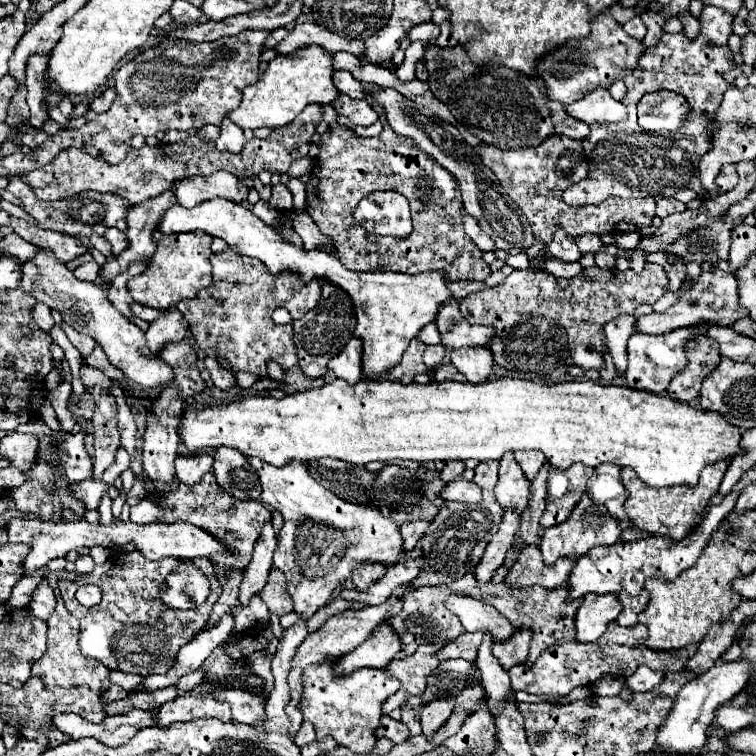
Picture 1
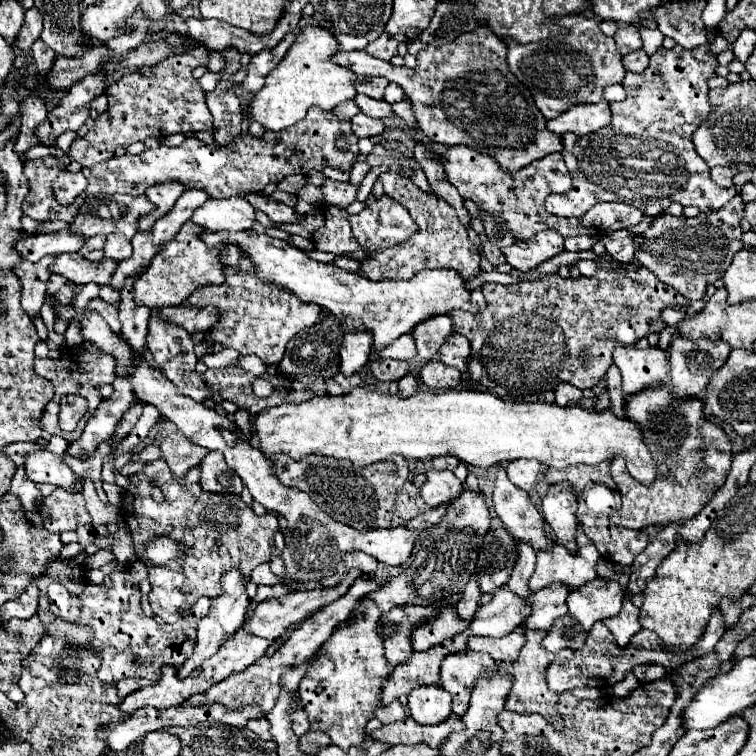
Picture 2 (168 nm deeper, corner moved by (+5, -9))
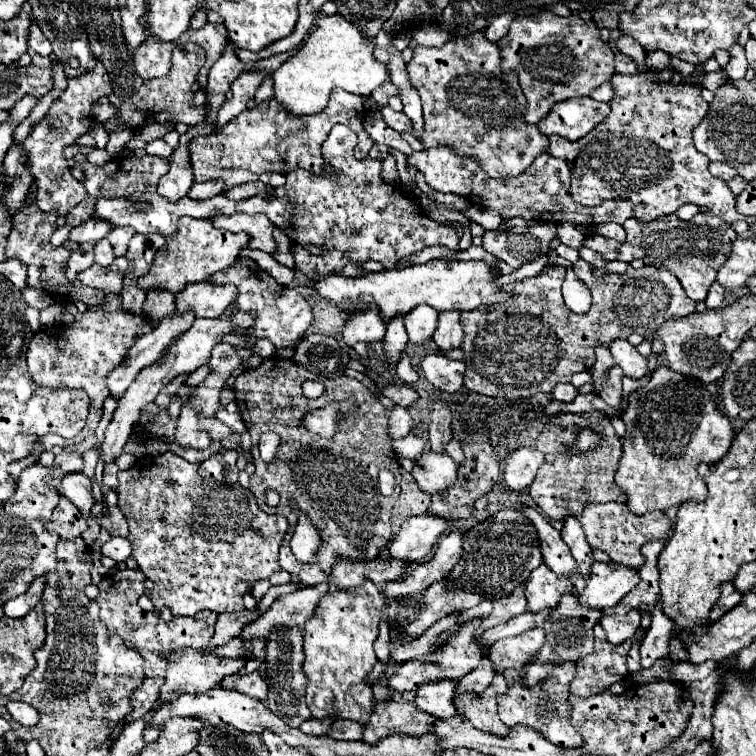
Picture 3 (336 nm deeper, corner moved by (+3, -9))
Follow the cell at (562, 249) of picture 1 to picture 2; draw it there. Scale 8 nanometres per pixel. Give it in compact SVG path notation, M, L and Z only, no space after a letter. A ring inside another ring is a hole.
M554 230L538 232L530 240L516 240L516 244L502 248L506 262L520 272L530 272L540 262L562 252L564 252L564 238L558 236L558 232Z

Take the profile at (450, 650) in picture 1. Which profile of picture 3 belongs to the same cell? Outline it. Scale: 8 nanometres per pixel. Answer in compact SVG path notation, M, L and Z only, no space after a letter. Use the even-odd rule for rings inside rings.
M498 672L494 676L494 682L486 688L484 694L476 696L476 694L456 694L454 696L454 706L458 710L460 716L468 718L472 722L474 728L480 728L484 732L492 732L492 734L508 734L508 726L504 726L498 720L498 712L496 712L496 696L506 692L506 680L504 676Z

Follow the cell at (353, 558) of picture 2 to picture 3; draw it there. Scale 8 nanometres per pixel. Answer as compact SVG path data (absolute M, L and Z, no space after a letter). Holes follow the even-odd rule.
M274 356L264 360L256 370L250 372L242 372L236 382L234 382L234 398L238 402L238 410L246 422L248 432L252 434L252 456L256 462L256 470L254 476L250 476L250 490L254 492L254 496L258 498L258 506L266 512L266 514L282 514L288 518L290 528L282 540L280 546L280 556L278 556L278 564L282 570L296 574L304 586L314 586L320 584L322 580L328 580L328 576L332 574L332 562L338 558L346 558L352 562L370 562L374 558L380 556L380 552L388 546L388 542L392 540L392 530L390 530L390 512L392 512L392 504L400 492L400 464L398 464L398 456L392 450L392 442L394 438L388 434L388 410L378 402L378 398L358 380L348 378L348 376L338 376L338 378L322 378L326 392L316 398L316 400L308 400L302 396L302 382L304 380L312 380L314 376L306 370L300 368L298 364L294 364L292 360L286 360L282 356ZM330 402L338 402L338 404L346 404L346 402L354 402L356 404L356 420L352 422L352 432L348 432L348 436L336 436L336 440L316 440L314 436L308 436L308 432L304 432L300 428L300 416L312 408L322 408L324 404ZM264 432L276 432L282 440L278 456L274 462L264 462L258 454L258 438ZM380 470L390 470L396 476L396 490L392 496L382 496L378 490L378 474ZM274 488L280 494L280 502L278 506L268 506L266 504L266 490ZM290 504L298 504L302 508L302 512L312 520L312 524L316 524L316 528L320 530L320 534L324 536L324 546L320 548L320 556L316 564L300 564L290 550L290 536L296 528L296 514L292 512L292 508L288 508Z

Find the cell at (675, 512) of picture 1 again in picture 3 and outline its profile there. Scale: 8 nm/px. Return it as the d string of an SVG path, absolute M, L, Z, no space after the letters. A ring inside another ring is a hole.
M660 366L654 370L650 382L638 390L634 390L628 396L628 406L622 414L622 420L626 424L626 436L622 438L624 452L620 458L620 466L616 470L616 484L624 488L628 500L626 506L632 514L642 516L646 512L666 512L672 506L680 506L684 502L696 500L702 502L706 498L706 484L698 476L696 468L704 462L708 466L718 464L730 450L734 432L730 426L730 420L716 408L718 396L716 384L700 384L696 378L680 376L678 372L672 372L668 366Z

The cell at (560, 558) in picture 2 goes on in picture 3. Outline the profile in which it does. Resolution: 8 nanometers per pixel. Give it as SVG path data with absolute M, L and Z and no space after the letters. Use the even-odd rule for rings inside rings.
M544 562L532 570L528 582L526 582L526 600L530 612L540 612L548 606L556 606L562 594L572 592L574 584L568 576L554 574Z

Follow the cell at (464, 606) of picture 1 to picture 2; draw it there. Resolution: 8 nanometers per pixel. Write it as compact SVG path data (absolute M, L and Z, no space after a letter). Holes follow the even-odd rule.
M510 632L502 638L480 638L472 636L470 638L470 650L474 652L484 652L490 654L496 662L514 662L518 658L520 648L524 646L526 636L522 632Z

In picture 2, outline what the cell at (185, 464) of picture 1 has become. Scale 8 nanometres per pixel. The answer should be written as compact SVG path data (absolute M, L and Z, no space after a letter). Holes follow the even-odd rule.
M172 432L172 434L168 434L166 438L162 438L160 448L162 448L164 460L168 462L170 470L172 470L176 476L182 476L182 474L186 474L190 468L198 466L198 464L204 460L204 456L208 454L206 448L196 446L194 442L186 440L186 436L182 436L182 434L178 434L178 432Z

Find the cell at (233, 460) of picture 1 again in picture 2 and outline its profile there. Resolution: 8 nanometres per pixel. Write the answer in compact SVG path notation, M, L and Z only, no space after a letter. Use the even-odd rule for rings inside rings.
M216 450L208 452L208 456L202 460L200 466L200 486L208 492L234 492L240 494L244 484L236 472L228 468L224 462L224 456Z

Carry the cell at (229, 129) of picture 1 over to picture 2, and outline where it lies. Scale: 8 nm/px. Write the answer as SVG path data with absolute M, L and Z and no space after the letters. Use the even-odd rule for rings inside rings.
M212 90L206 92L206 104L212 112L214 118L214 142L216 144L230 144L232 138L240 132L240 122L242 122L242 108L240 100L236 94L230 90Z

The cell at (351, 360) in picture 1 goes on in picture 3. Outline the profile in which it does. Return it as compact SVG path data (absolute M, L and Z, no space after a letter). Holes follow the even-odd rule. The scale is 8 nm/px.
M368 308L368 312L352 314L344 326L344 344L358 344L358 342L380 342L384 338L386 324L380 320L376 308Z

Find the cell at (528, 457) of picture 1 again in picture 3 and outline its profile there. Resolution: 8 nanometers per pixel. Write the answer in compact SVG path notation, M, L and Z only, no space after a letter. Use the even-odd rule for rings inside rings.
M522 446L506 458L504 480L512 490L528 488L544 462L544 454L534 446Z

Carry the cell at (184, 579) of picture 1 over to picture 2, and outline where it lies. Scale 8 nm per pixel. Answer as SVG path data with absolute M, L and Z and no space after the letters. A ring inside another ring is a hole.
M154 460L150 464L144 464L142 472L136 472L130 476L130 486L124 490L124 500L120 506L122 518L130 528L136 552L142 552L142 544L158 538L158 536L170 536L172 540L182 540L186 544L186 556L184 560L168 560L166 564L146 564L148 566L148 578L152 582L152 592L148 594L148 604L156 616L162 616L168 624L176 622L178 618L186 616L190 606L194 606L198 598L208 596L216 598L222 594L220 590L220 576L230 568L240 568L240 572L246 576L246 582L250 580L250 572L264 562L272 560L272 546L274 546L274 534L278 532L278 520L272 512L258 516L252 512L248 504L242 502L240 496L234 494L216 494L206 492L198 484L200 468L192 468L178 480L166 464L166 460ZM152 486L158 486L164 494L164 502L158 504L152 500L150 490Z

